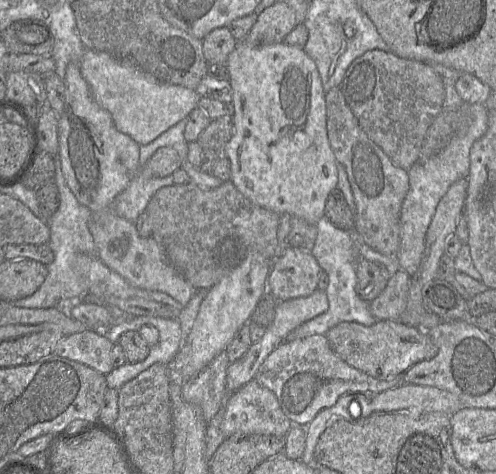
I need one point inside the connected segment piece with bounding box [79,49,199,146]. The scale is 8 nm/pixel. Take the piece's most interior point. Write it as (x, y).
(142, 107)

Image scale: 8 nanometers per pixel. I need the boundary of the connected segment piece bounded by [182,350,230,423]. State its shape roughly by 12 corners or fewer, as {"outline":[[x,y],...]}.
{"outline":[[224,350],[182,384],[207,423],[228,399]]}

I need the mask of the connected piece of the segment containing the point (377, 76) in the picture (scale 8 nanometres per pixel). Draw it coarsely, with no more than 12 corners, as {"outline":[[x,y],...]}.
{"outline":[[371,50],[340,89],[408,171],[443,111],[428,63]]}

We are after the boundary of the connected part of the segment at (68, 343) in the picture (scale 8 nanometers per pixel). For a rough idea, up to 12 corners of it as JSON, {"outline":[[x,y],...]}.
{"outline":[[86,330],[63,337],[54,354],[107,375],[113,346]]}

